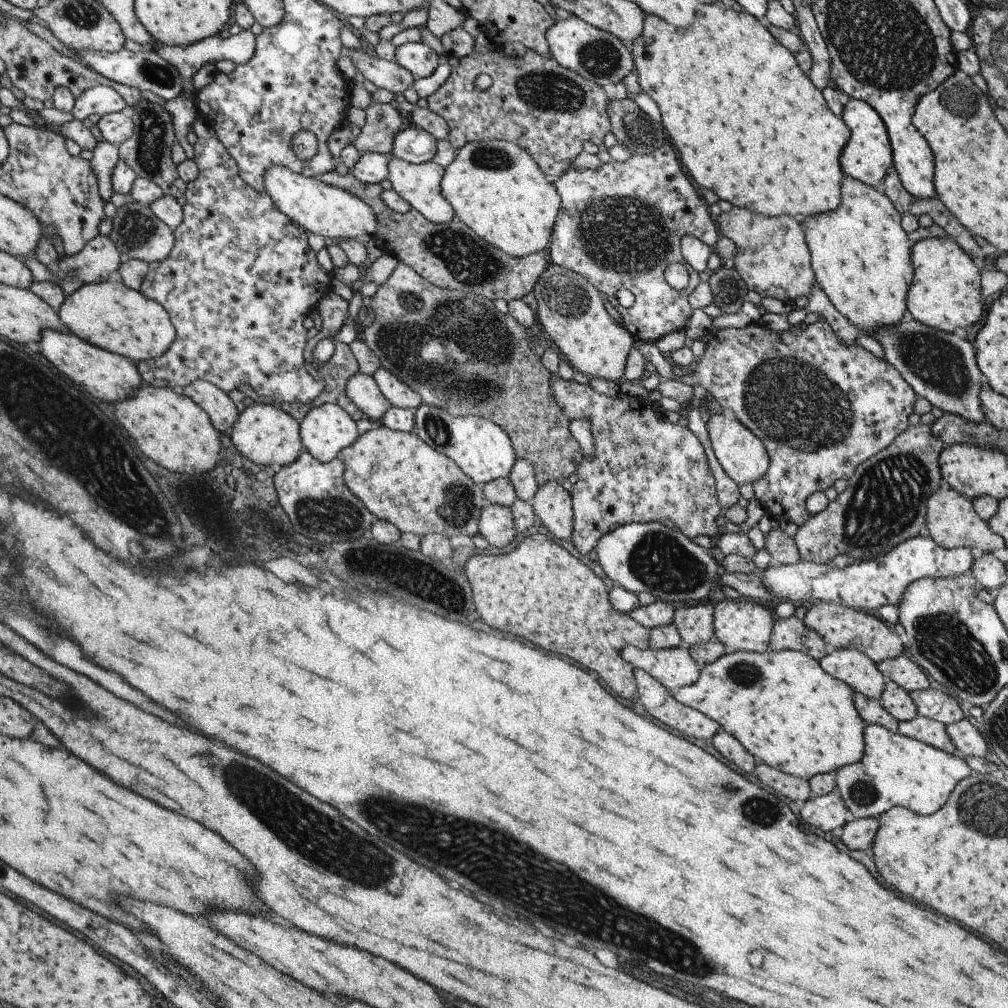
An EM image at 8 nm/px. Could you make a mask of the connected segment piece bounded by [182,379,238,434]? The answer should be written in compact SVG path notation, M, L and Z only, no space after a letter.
M196 380L193 384L182 389L183 393L194 404L198 404L209 414L210 421L213 422L214 428L222 433L228 433L232 424L237 423L238 410L234 402L228 398L226 392L204 380Z

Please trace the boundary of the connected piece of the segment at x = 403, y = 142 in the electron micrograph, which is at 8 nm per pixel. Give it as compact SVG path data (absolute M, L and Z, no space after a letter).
M406 128L394 138L393 156L411 164L433 161L438 141L420 128Z

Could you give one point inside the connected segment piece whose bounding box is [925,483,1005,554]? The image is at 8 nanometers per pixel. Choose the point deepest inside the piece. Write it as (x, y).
(952, 523)

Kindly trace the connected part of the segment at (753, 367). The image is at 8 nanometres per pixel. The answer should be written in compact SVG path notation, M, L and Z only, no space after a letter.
M821 320L810 324L802 332L794 334L774 332L761 321L742 329L712 329L706 340L706 352L699 360L698 368L682 378L674 374L656 345L634 340L645 360L650 361L662 379L682 382L688 386L703 386L714 396L722 410L731 410L735 418L764 444L769 455L768 472L753 483L755 499L774 517L778 507L782 514L797 526L810 517L806 500L817 491L824 491L836 480L850 479L854 470L890 446L898 434L909 428L916 394L906 380L885 359L876 358L862 346L842 344L828 322Z

